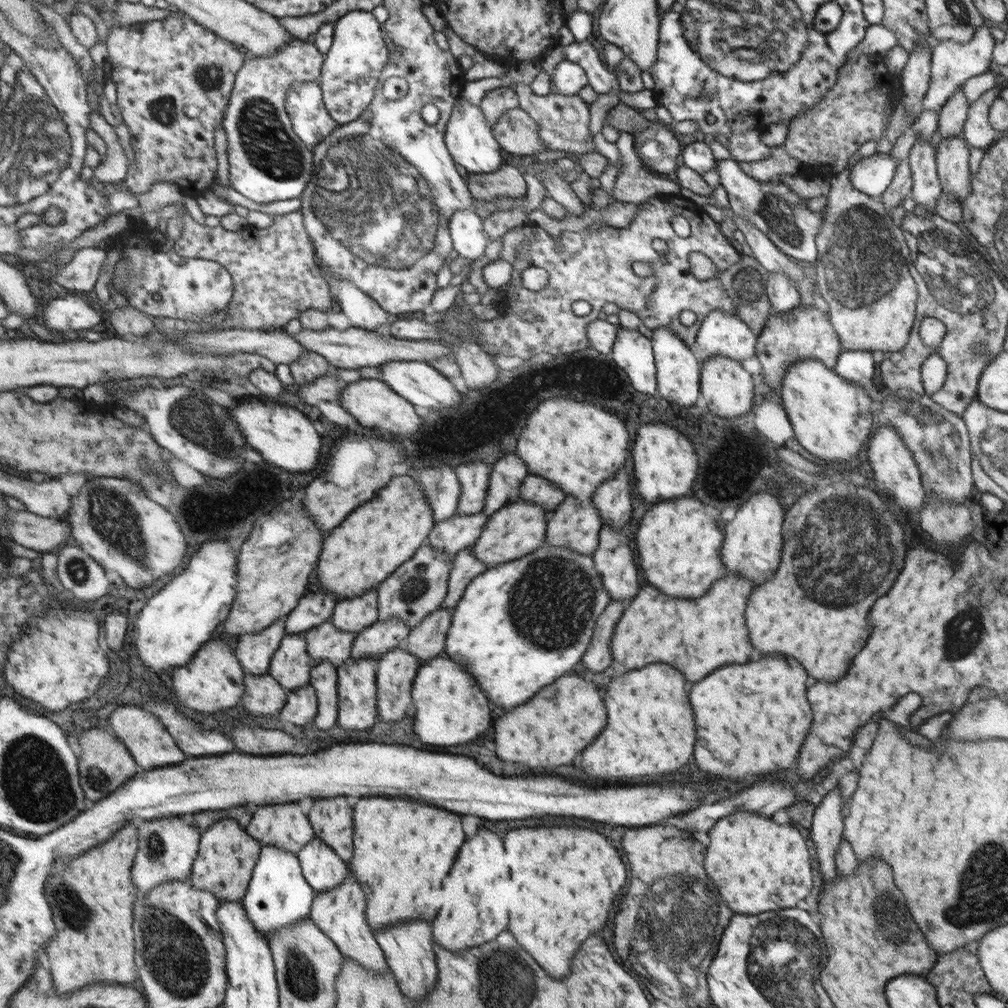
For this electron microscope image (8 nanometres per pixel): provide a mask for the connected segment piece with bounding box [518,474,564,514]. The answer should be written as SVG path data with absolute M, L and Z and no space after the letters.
M528 475L520 486L518 491L519 500L524 500L528 504L541 506L545 513L552 514L552 508L558 506L564 496L560 492L560 488L556 488L552 482L548 482L542 476Z

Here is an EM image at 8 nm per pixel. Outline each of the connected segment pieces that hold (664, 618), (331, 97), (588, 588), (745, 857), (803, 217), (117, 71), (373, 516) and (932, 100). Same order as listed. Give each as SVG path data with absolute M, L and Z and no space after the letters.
M728 574L704 598L674 598L662 594L654 586L644 586L632 598L624 616L620 618L614 638L612 656L622 662L626 670L636 670L652 662L666 662L680 666L692 682L702 680L712 670L726 664L744 664L752 654L748 628L744 624L744 608L752 592L752 582L744 576Z
M364 10L349 12L336 22L335 42L331 52L326 55L327 61L323 67L322 88L328 110L341 125L358 120L362 111L374 98L374 92L382 86L382 74L387 68L390 54L382 38L381 26L382 24L376 21L371 11Z
M544 544L516 561L487 568L468 583L453 609L443 651L451 659L456 658L456 662L464 662L480 678L480 686L492 694L492 702L504 710L528 702L540 688L552 684L582 660L597 619L611 601L593 555L572 551L568 547Z
M736 812L724 816L712 826L708 844L708 874L712 874L712 882L720 886L720 894L726 904L740 914L760 914L778 908L794 908L810 894L814 882L810 852L800 832L790 824L776 824L770 818L752 812Z
M734 159L716 160L715 168L720 176L720 183L727 192L733 218L744 217L754 223L768 238L790 258L814 264L817 259L817 244L815 241L819 226L824 218L827 196L815 196L805 202L799 201L799 196L784 183L760 182L746 175L738 161Z
M176 13L165 20L148 22L142 30L140 28L129 28L129 26L114 26L110 31L106 45L110 53L108 61L113 65L111 78L118 90L118 106L116 111L120 120L128 124L130 128L132 134L131 140L132 144L134 144L133 149L136 155L136 163L130 166L129 175L124 181L130 190L134 193L144 194L145 192L150 192L156 183L170 181L171 178L180 178L182 187L184 186L184 182L190 182L190 184L196 184L196 182L214 184L216 182L216 174L218 174L218 164L220 164L218 162L218 154L216 154L216 130L218 130L218 126L224 128L225 116L227 114L226 110L230 106L232 95L239 81L240 70L243 70L247 64L248 58L244 55L244 52L235 43L221 38L214 31L196 23L192 18L180 16L180 14Z
M410 476L392 478L392 486L386 486L384 490L380 490L380 494L376 494L376 498L368 502L368 506L360 506L360 510L356 510L356 514L352 514L352 518L348 518L344 526L336 528L330 534L328 546L324 548L324 558L320 560L322 584L328 590L332 588L332 592L338 594L339 602L344 599L358 598L367 590L376 589L387 580L388 574L391 575L400 565L415 557L418 550L428 542L428 534L432 533L432 526L434 526L432 509L426 504L426 498L418 482Z
M985 22L976 30L974 38L966 44L944 40L944 42L934 43L931 54L931 78L927 93L922 101L924 110L942 110L943 106L958 92L965 82L975 76L981 75L988 70L988 64L992 60L992 48L994 48L994 38L990 34L988 23Z

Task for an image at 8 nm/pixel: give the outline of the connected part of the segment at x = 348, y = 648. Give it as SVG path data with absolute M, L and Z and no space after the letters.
M332 619L308 631L309 651L315 665L331 660L338 668L353 658L358 632L346 632L336 628Z

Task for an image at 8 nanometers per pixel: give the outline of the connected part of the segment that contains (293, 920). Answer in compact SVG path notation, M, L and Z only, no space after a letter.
M264 845L261 859L255 868L251 888L244 902L252 922L265 934L271 944L271 938L278 929L299 925L313 912L318 892L311 882L308 882L301 858L294 852L284 850L278 845Z

